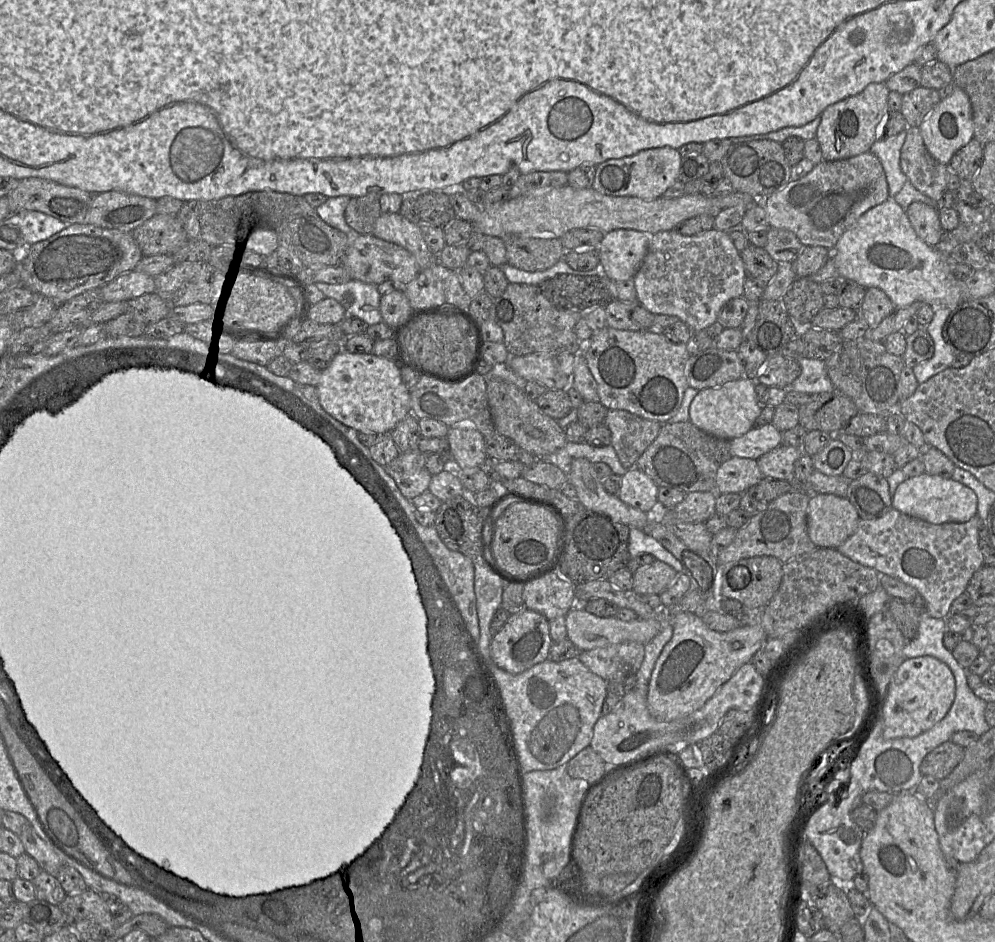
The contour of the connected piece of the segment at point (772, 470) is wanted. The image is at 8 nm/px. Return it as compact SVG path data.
M780 444L762 455L757 463L764 478L793 481L794 465L802 454L801 449Z

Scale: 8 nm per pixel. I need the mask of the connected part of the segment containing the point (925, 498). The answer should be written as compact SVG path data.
M925 472L904 480L892 495L894 509L932 524L967 522L977 515L977 505L977 496L971 488L952 478L930 475Z

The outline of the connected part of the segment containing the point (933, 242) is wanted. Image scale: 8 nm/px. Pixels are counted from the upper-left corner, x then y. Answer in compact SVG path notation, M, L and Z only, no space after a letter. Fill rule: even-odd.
M913 202L906 214L917 236L929 246L937 247L945 232L939 222L937 207Z

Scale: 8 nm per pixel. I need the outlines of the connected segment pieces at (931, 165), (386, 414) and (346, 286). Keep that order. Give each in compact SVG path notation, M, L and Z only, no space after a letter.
M908 126L906 129L900 166L911 184L931 199L937 201L947 190L949 165L942 164L931 156L918 127Z
M341 349L320 372L316 386L322 407L335 419L357 432L390 434L396 425L411 415L411 393L393 359L373 353L352 353Z
M350 279L339 284L316 283L325 295L338 301L347 316L357 317L369 326L382 321L380 312L381 294L377 285Z

